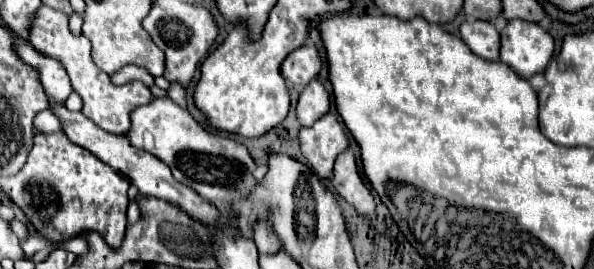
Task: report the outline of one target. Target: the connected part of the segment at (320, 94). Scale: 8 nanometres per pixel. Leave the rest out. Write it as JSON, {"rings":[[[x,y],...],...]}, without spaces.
{"rings":[[[313,79],[299,95],[297,117],[303,127],[309,127],[317,119],[321,119],[329,111],[329,107],[331,107],[331,101],[329,101],[327,89],[319,79]]]}

